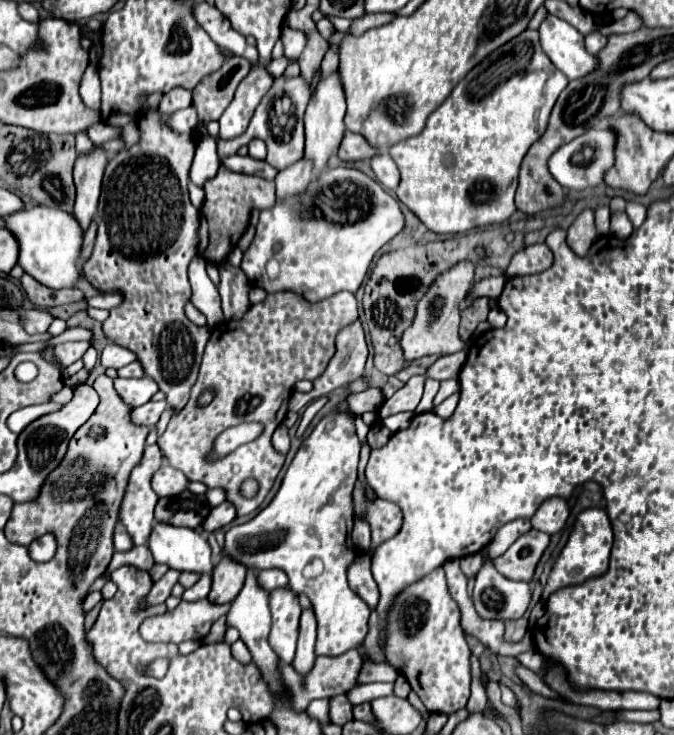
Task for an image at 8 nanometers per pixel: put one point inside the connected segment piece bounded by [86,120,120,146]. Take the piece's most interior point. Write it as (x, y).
(99, 132)

